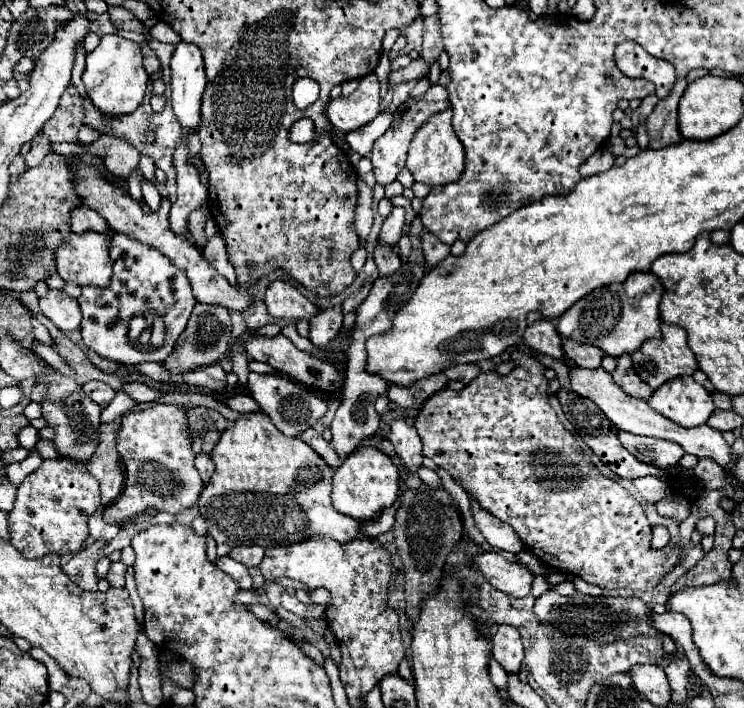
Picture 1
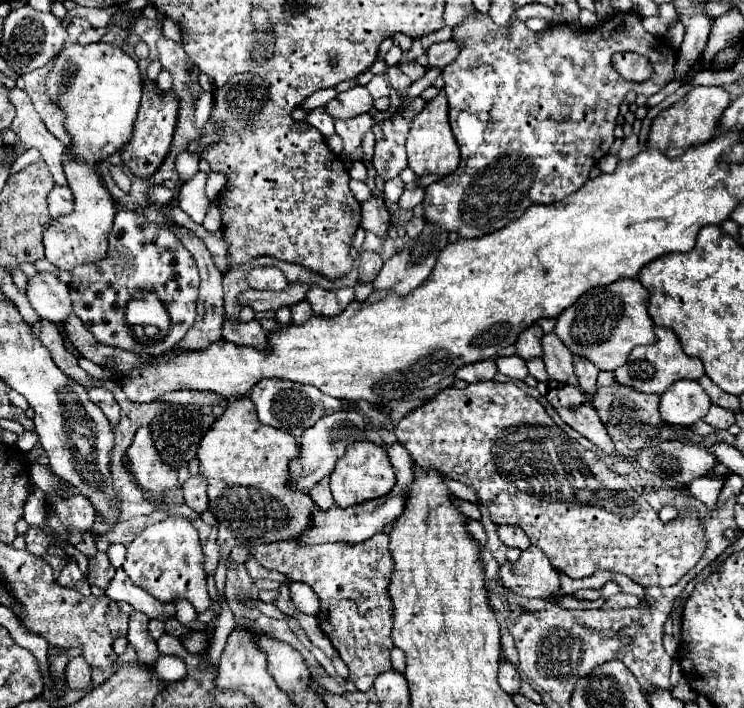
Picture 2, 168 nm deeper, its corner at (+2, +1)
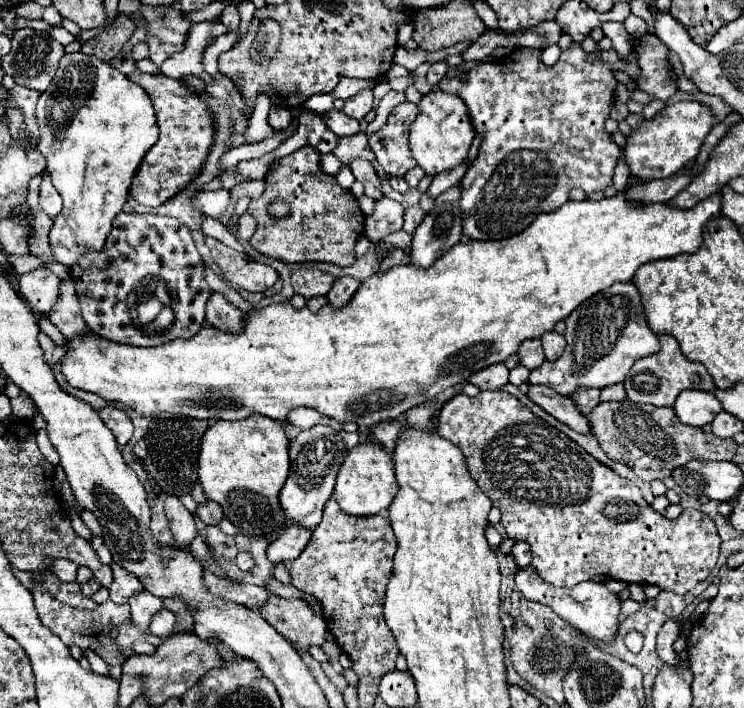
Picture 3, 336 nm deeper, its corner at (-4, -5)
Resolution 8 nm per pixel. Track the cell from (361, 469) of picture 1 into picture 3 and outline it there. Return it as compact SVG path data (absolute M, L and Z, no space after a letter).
M366 442L366 444L358 444L356 448L352 448L346 454L342 468L338 472L334 498L338 500L340 508L346 514L370 516L370 514L378 514L378 512L386 510L392 504L398 490L400 490L400 486L396 484L396 478L394 478L394 462L392 462L390 454L384 452L384 448L380 444Z

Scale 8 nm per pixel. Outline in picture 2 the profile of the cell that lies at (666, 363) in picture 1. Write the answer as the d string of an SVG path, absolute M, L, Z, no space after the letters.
M656 328L656 342L650 346L636 346L628 358L628 364L614 370L614 376L620 384L636 388L640 392L646 394L662 394L668 390L668 386L672 386L676 380L698 380L700 376L704 376L704 366L700 362L700 358L690 358L680 342L678 336L672 330L666 328Z

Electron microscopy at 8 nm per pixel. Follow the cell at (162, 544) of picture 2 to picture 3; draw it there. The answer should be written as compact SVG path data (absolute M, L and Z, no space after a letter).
M168 494L164 500L164 510L170 522L170 530L178 542L178 548L184 548L186 544L190 544L196 536L196 522L194 516L184 508L184 504L180 502L180 496L176 494Z

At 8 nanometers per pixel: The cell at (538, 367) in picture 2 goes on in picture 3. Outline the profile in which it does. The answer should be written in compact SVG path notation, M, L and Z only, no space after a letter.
M632 282L612 284L608 290L594 294L582 302L566 318L566 348L554 362L546 360L530 372L530 384L544 384L562 396L572 396L580 384L584 388L606 388L626 378L628 370L638 358L656 354L660 344L658 336L650 332L640 294Z

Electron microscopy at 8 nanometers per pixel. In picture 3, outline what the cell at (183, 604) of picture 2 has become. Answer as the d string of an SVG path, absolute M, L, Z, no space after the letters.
M142 590L138 594L134 594L128 600L130 608L132 608L132 620L140 630L148 630L150 626L150 618L152 614L156 614L158 610L162 610L162 598L152 596L148 590Z

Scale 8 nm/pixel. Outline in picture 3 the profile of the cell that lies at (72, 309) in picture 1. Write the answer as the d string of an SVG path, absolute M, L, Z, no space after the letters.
M46 266L26 272L18 280L22 298L30 304L30 308L38 314L48 314L58 298L60 280Z

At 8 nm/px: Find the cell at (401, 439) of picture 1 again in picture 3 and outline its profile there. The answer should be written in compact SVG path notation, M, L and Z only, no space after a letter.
M288 526L284 530L284 534L280 534L266 550L266 556L272 564L280 564L286 560L296 560L300 556L300 552L304 550L304 546L310 540L312 530L304 530L298 526Z

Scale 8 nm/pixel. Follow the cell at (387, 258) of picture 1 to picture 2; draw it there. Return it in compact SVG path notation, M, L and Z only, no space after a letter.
M370 196L366 202L362 202L362 228L374 232L378 238L388 236L392 214L384 206L384 200L378 196Z

